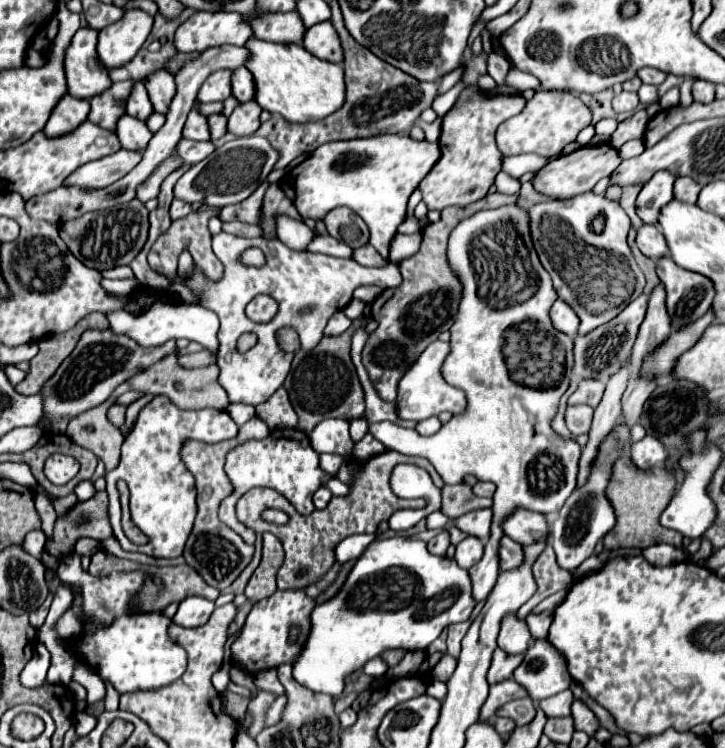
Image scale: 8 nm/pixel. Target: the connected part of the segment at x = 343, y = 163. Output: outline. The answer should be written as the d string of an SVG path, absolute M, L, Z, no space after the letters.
M409 135L329 141L287 175L293 177L295 183L285 189L303 217L323 219L333 207L351 207L369 227L369 245L373 245L383 259L389 259L391 239L407 217L407 201L439 157L439 143L417 141Z

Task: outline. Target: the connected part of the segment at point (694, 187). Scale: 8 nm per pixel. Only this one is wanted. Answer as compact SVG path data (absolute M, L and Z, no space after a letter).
M677 177L677 181L675 181L675 199L687 201L687 203L695 203L699 191L701 191L701 185L695 179Z

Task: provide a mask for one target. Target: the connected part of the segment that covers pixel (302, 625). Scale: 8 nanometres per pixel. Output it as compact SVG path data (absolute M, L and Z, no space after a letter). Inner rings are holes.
M287 589L287 591L275 591L271 597L257 601L247 615L245 625L239 631L239 637L233 641L229 647L231 659L237 661L245 671L251 675L263 671L263 669L273 669L283 663L295 661L295 653L301 649L301 645L307 641L309 635L309 613L315 607L315 601L307 597L303 591ZM297 627L299 637L295 643L289 643L289 631Z

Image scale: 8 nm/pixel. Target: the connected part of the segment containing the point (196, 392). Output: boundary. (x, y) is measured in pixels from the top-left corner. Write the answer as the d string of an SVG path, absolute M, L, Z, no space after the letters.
M161 359L159 365L163 365L163 377L135 377L133 375L129 381L118 386L104 403L109 403L110 408L120 395L127 392L125 389L129 387L129 391L141 391L144 395L165 395L181 409L203 409L203 407L225 409L229 405L229 397L219 383L220 371L217 364L201 367L201 369L181 369L177 365L177 359Z

